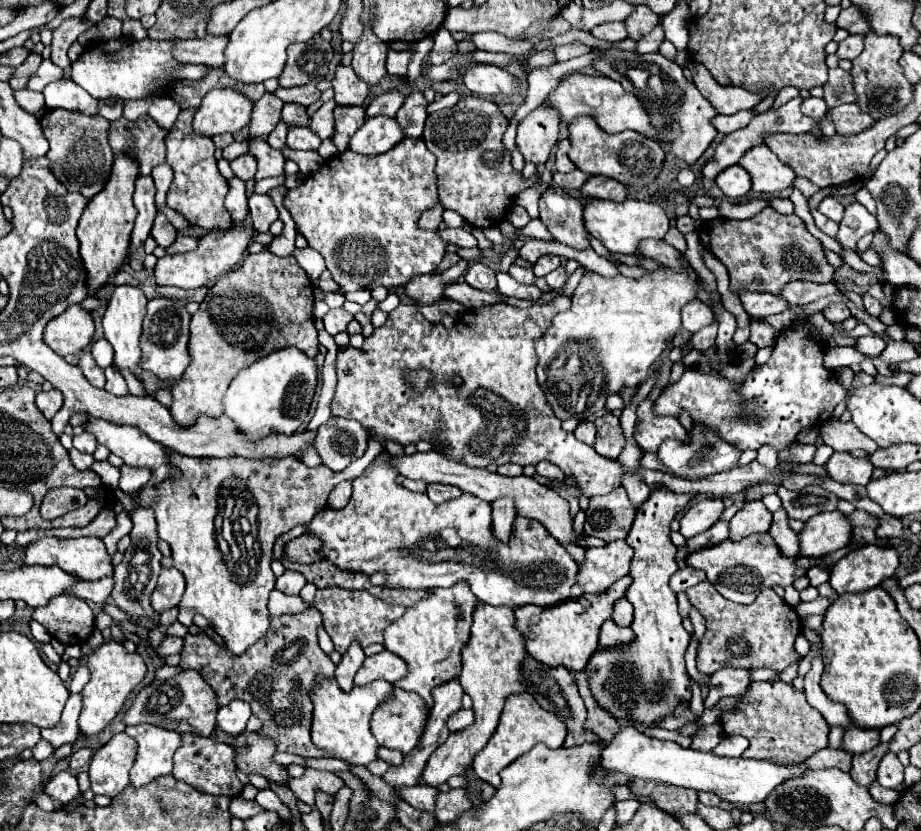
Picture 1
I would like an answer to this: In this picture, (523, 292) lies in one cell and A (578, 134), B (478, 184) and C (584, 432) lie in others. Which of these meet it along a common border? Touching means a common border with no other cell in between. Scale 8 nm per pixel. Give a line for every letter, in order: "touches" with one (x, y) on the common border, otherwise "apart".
A: apart
B: apart
C: apart

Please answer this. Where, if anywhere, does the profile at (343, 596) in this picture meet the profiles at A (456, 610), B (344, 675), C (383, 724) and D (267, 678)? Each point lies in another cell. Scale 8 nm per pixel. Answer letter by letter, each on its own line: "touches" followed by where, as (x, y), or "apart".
A: touches (390, 624)
B: touches (350, 645)
C: apart
D: touches (319, 611)

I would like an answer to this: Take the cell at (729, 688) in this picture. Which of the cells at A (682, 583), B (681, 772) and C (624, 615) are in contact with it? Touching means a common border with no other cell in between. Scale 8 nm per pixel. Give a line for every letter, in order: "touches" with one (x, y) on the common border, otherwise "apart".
A: apart
B: apart
C: apart

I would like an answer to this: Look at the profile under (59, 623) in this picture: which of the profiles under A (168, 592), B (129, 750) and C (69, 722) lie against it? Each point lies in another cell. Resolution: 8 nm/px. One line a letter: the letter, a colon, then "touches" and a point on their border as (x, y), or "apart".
A: apart
B: apart
C: apart

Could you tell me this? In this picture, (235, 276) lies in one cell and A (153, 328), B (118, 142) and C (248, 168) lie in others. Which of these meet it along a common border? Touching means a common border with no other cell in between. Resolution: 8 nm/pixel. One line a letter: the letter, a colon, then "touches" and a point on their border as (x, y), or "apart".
A: touches (188, 350)
B: apart
C: apart

